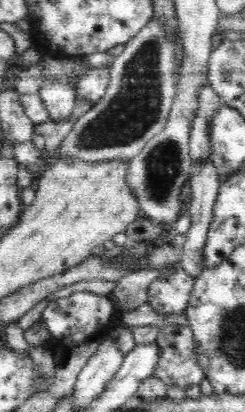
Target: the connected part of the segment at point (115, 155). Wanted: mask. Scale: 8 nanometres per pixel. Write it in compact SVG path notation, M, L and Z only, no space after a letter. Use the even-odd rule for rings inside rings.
M152 17L146 28L129 41L129 46L125 46L125 50L113 58L113 64L110 66L109 87L105 90L104 96L92 106L91 110L76 119L70 133L55 150L53 158L48 159L55 160L57 156L59 159L72 156L85 160L132 160L137 157L137 154L140 154L157 134L163 132L164 126L167 125L175 96L174 58L173 41L167 37L167 33Z

